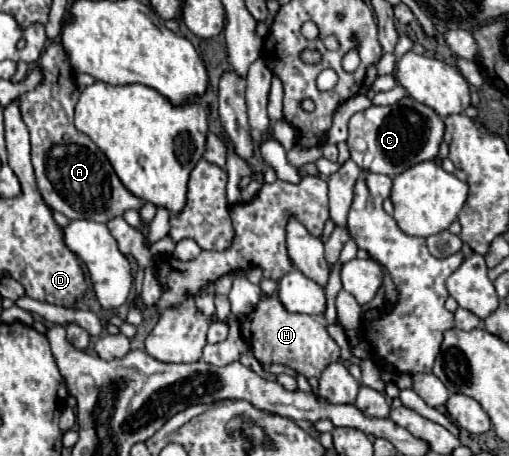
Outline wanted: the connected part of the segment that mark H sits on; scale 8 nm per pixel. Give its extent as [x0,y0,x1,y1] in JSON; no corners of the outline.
[250,294,340,378]

